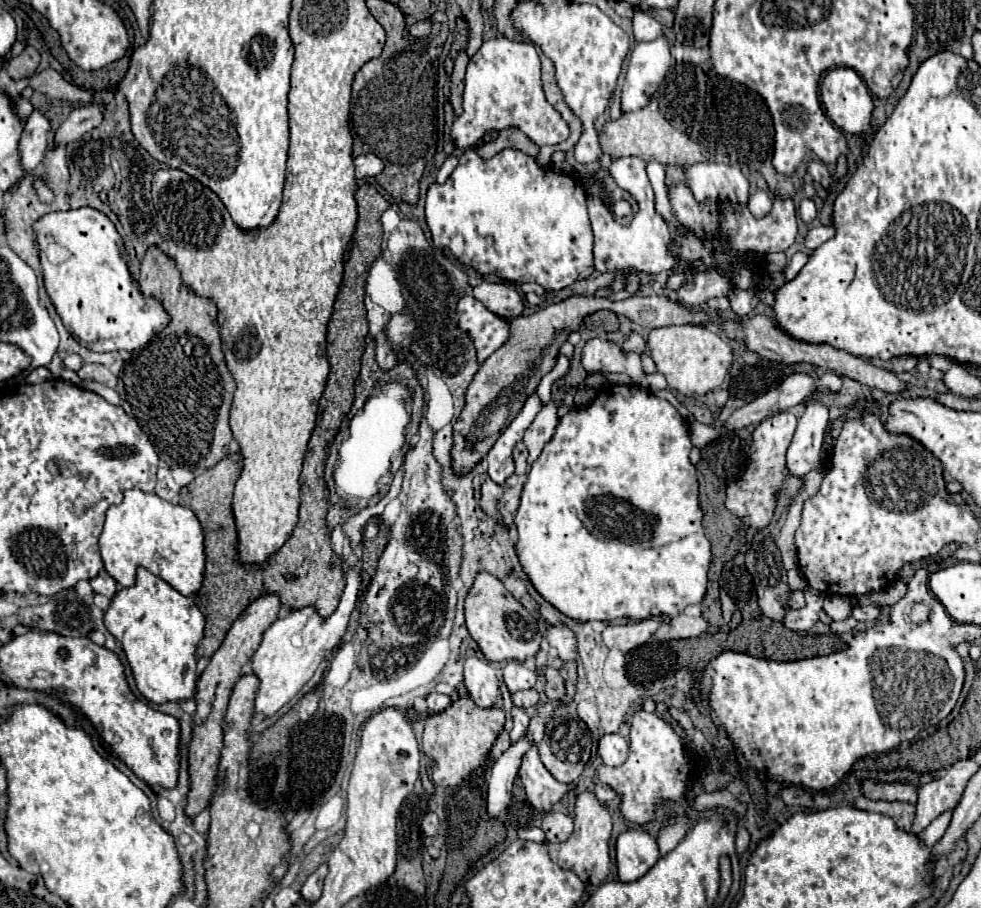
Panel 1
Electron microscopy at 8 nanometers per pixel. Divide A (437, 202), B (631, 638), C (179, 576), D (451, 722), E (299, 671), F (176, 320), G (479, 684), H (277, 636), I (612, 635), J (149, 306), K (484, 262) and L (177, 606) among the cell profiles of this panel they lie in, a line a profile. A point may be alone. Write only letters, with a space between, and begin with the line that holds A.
A K
B I
C
D
E H
F
G
J
L

